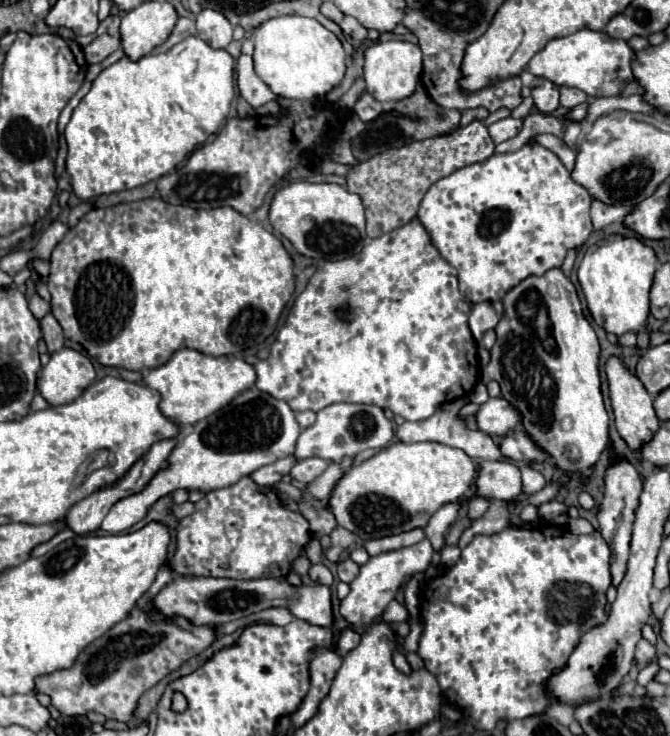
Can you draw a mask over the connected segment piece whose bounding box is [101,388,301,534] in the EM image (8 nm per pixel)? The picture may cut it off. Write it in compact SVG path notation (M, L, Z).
M249 388L235 396L233 402L221 408L217 414L193 424L193 428L183 436L183 440L179 440L173 454L169 456L169 468L155 474L143 492L119 500L105 516L101 528L109 534L129 530L133 524L143 520L149 504L177 488L211 492L215 488L231 486L241 476L253 472L253 468L261 468L265 464L273 464L279 458L291 456L299 434L301 428L289 404L269 396L267 392Z

